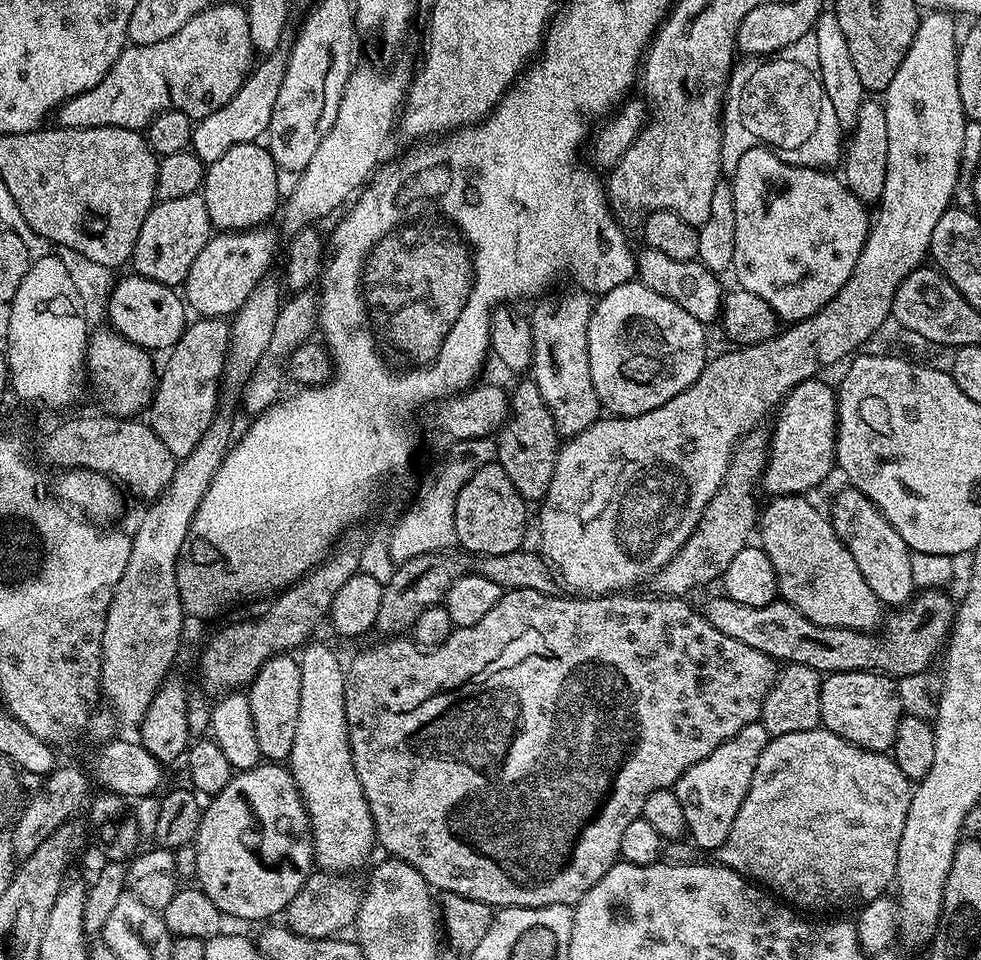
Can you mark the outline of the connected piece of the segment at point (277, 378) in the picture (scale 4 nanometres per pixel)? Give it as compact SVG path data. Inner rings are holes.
M305 290L289 295L281 303L278 322L274 326L274 338L270 338L270 346L266 350L266 354L260 360L260 365L252 371L248 385L244 387L242 408L249 412L249 417L259 416L271 404L275 404L277 400L281 399L283 392L280 391L284 388L284 382L286 383L286 361L288 357L300 344L309 343L311 336L308 335L311 332L315 333L317 328L318 300L311 291Z

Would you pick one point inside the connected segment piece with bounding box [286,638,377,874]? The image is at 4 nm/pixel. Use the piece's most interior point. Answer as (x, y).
(342, 832)

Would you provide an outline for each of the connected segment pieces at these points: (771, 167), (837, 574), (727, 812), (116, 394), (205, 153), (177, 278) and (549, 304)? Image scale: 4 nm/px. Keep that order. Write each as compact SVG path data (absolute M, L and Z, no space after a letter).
M770 148L746 150L746 154L742 154L742 158L738 158L738 166L735 172L731 173L730 183L734 194L734 258L732 259L731 271L736 272L735 283L741 288L750 290L750 294L758 294L758 298L762 298L762 302L771 306L781 321L805 320L818 310L822 310L822 306L826 306L826 302L830 302L834 298L834 294L838 294L838 290L842 290L842 286L846 286L868 237L870 212L864 209L867 208L865 201L859 200L839 175L836 175L836 177L831 176L832 174L828 170L803 168L800 164L789 164L788 161L776 155Z
M803 495L776 496L767 502L766 508L761 509L757 519L758 538L760 536L762 540L760 547L774 565L777 591L781 599L793 605L803 616L820 626L838 626L860 631L877 629L884 616L883 605L862 578L861 570L855 565L850 550L847 550L838 538L831 519L825 513L823 515Z
M748 724L734 738L722 742L702 762L694 762L678 778L674 791L678 802L682 802L682 814L686 814L687 835L700 848L718 850L722 842L726 842L726 834L730 834L730 826L734 826L734 818L738 818L738 806L746 798L746 790L750 790L750 782L754 778L754 766L758 766L758 758L769 742L769 734L763 724Z
M111 328L96 329L89 335L86 348L86 374L94 392L107 415L124 419L135 417L141 407L149 405L156 380L156 368L152 366L151 353L136 343L120 336Z
M284 46L267 53L262 59L264 61L253 72L249 71L245 75L236 96L230 98L226 106L218 106L214 114L206 114L202 119L195 121L190 148L205 166L218 162L218 158L222 158L222 154L226 154L230 146L257 143L267 133L270 114L274 114L274 102L278 102L278 90L282 90L288 53L289 49Z
M203 195L170 198L153 203L134 242L131 271L171 288L183 285L184 279L190 274L190 266L194 266L194 258L202 254L202 246L206 246L213 235L212 219L206 210Z
M572 286L569 292L556 296L553 300L544 298L533 312L530 312L532 333L534 334L534 358L530 369L530 376L541 392L550 414L553 416L554 426L559 435L564 438L577 436L586 430L595 420L601 419L602 405L598 394L594 390L594 378L590 378L590 354L588 353L588 327L592 317L594 300L589 293L579 286Z

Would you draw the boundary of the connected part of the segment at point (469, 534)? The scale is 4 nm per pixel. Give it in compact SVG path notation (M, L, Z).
M497 462L484 464L462 486L455 498L454 530L456 544L473 556L510 554L525 547L524 535L528 532L528 508L523 494L514 488L510 475Z

